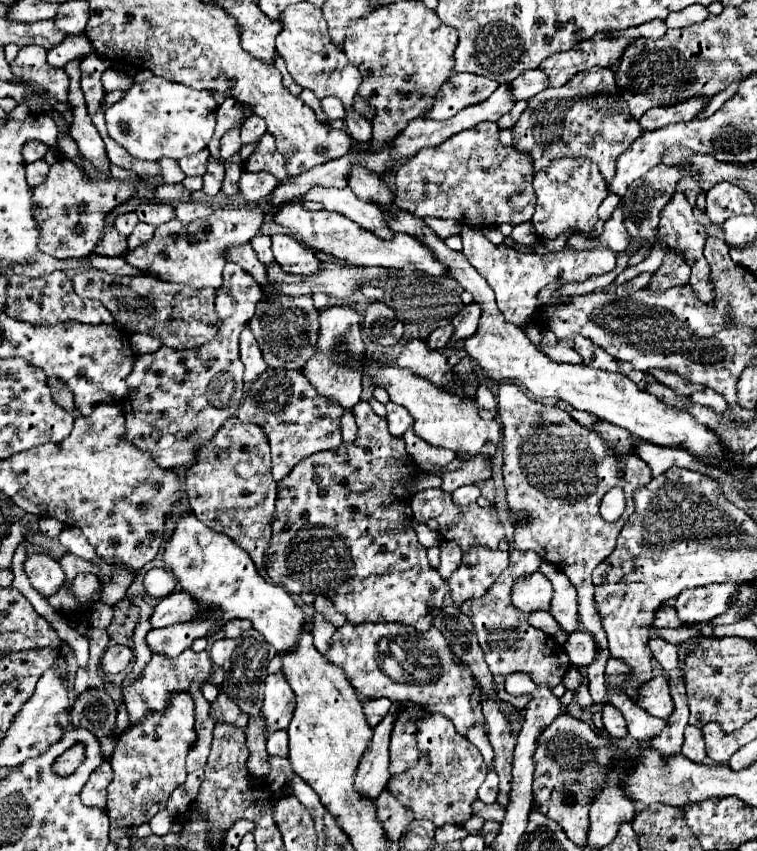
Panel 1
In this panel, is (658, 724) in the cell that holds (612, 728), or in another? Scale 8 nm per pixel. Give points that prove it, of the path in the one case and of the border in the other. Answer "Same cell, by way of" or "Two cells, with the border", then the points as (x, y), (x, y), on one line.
Two cells, with the border (609, 702), (613, 706), (616, 706), (621, 711), (621, 714), (623, 714), (623, 716), (625, 717), (628, 732)

